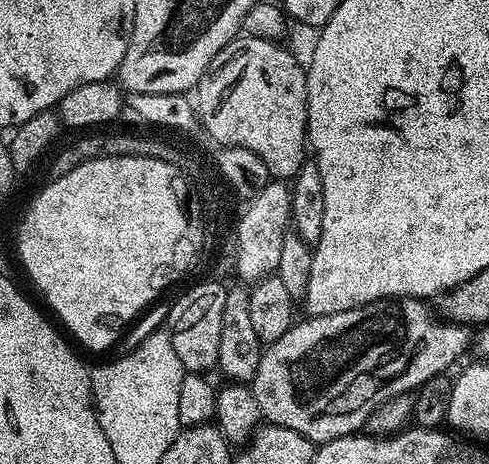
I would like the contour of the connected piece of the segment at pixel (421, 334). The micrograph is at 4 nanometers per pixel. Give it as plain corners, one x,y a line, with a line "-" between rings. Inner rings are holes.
388,297
337,315
296,320
281,339
264,348
261,363
257,363
255,377
249,383
262,420
289,427
313,443
350,437
358,434
385,402
410,394
439,373
447,373
473,341
473,333
468,326
441,319
427,305
430,304
426,300
417,297

